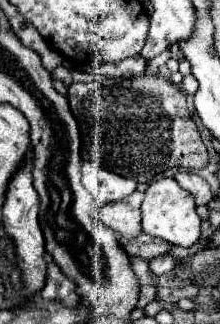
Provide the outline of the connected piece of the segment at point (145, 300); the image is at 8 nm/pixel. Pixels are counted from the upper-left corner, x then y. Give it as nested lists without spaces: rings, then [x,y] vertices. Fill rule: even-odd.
[[[141,286],[141,292],[139,292],[139,300],[137,300],[137,306],[135,308],[145,308],[151,300],[157,298],[157,290],[155,286]]]

